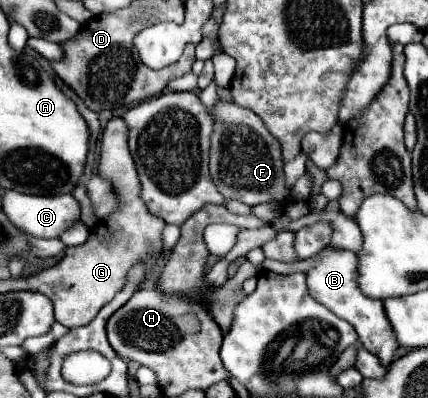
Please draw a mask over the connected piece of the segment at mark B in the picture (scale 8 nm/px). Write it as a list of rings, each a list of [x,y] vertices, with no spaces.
[[[321,250],[323,258],[307,272],[307,286],[309,286],[309,294],[325,304],[333,314],[337,314],[339,318],[347,320],[359,334],[359,342],[365,350],[369,350],[371,354],[379,356],[379,360],[387,366],[393,362],[393,354],[399,348],[399,342],[393,334],[391,322],[385,314],[383,302],[381,300],[373,300],[367,298],[359,284],[357,284],[357,256],[349,254],[345,250]]]

